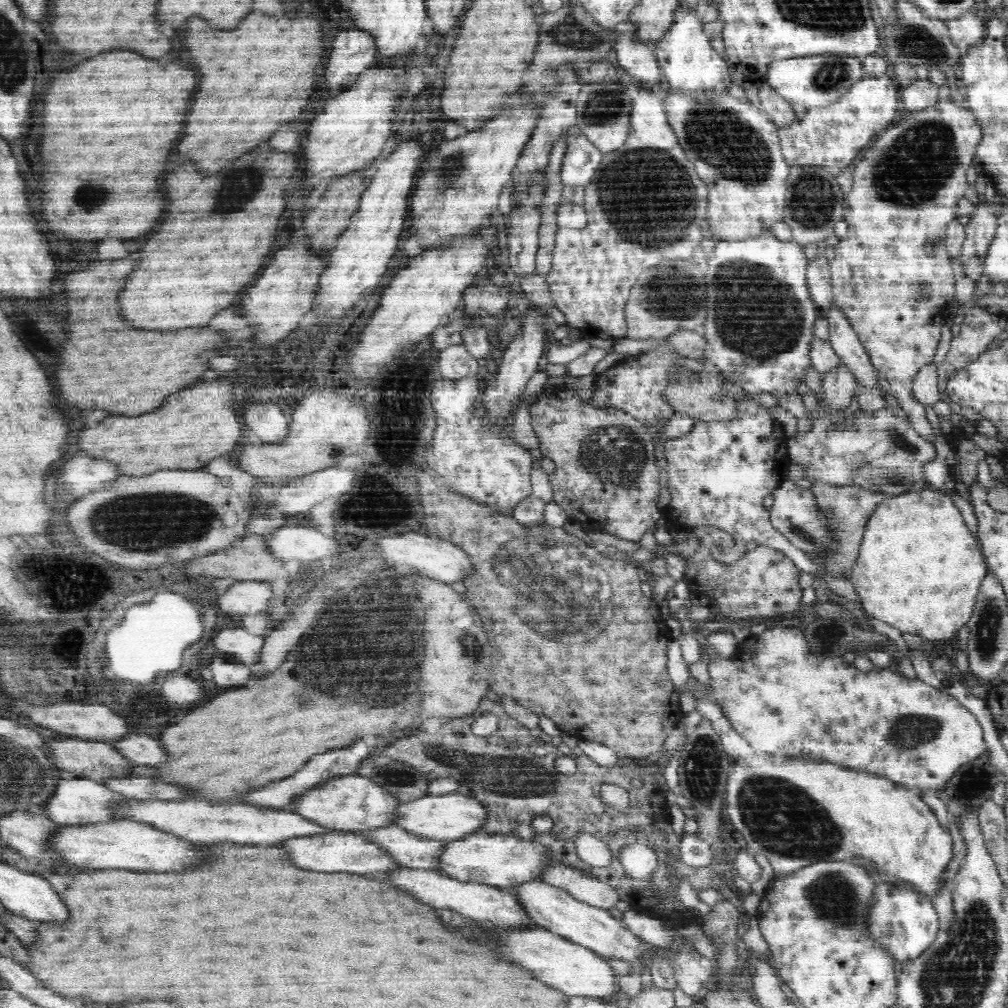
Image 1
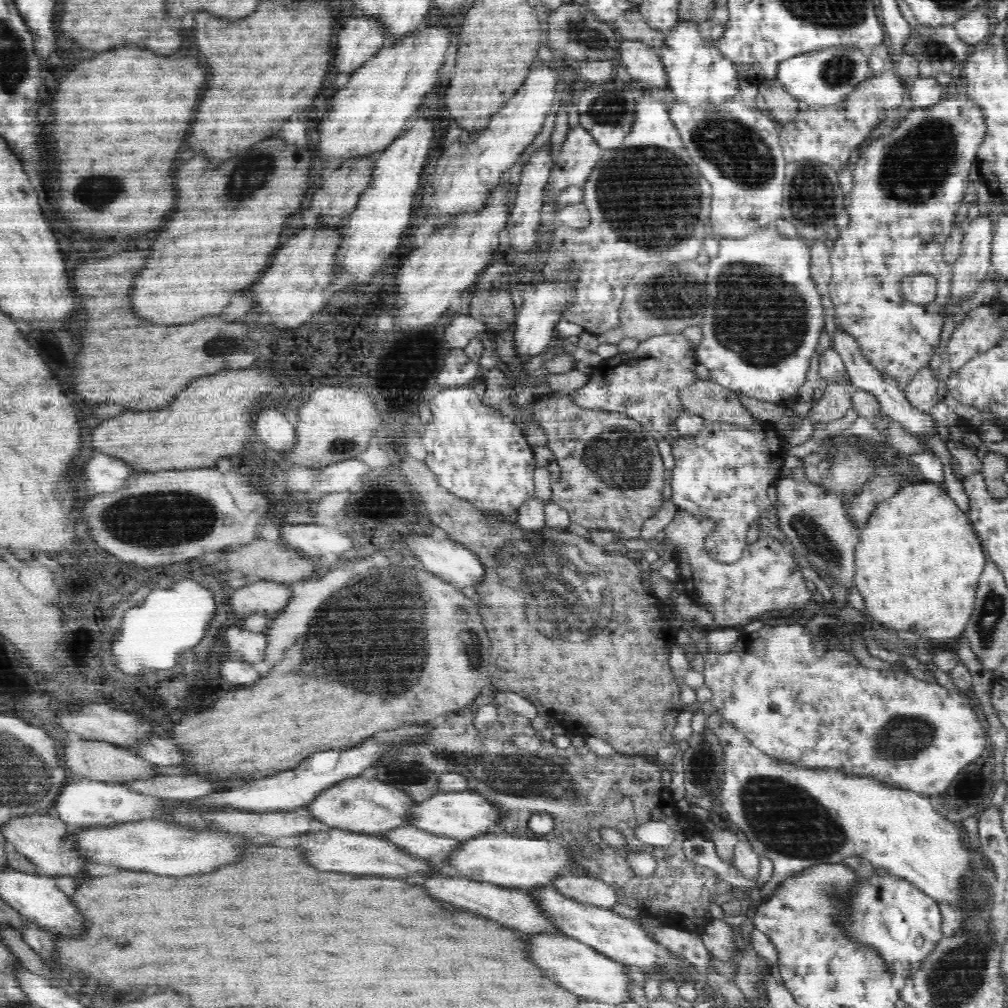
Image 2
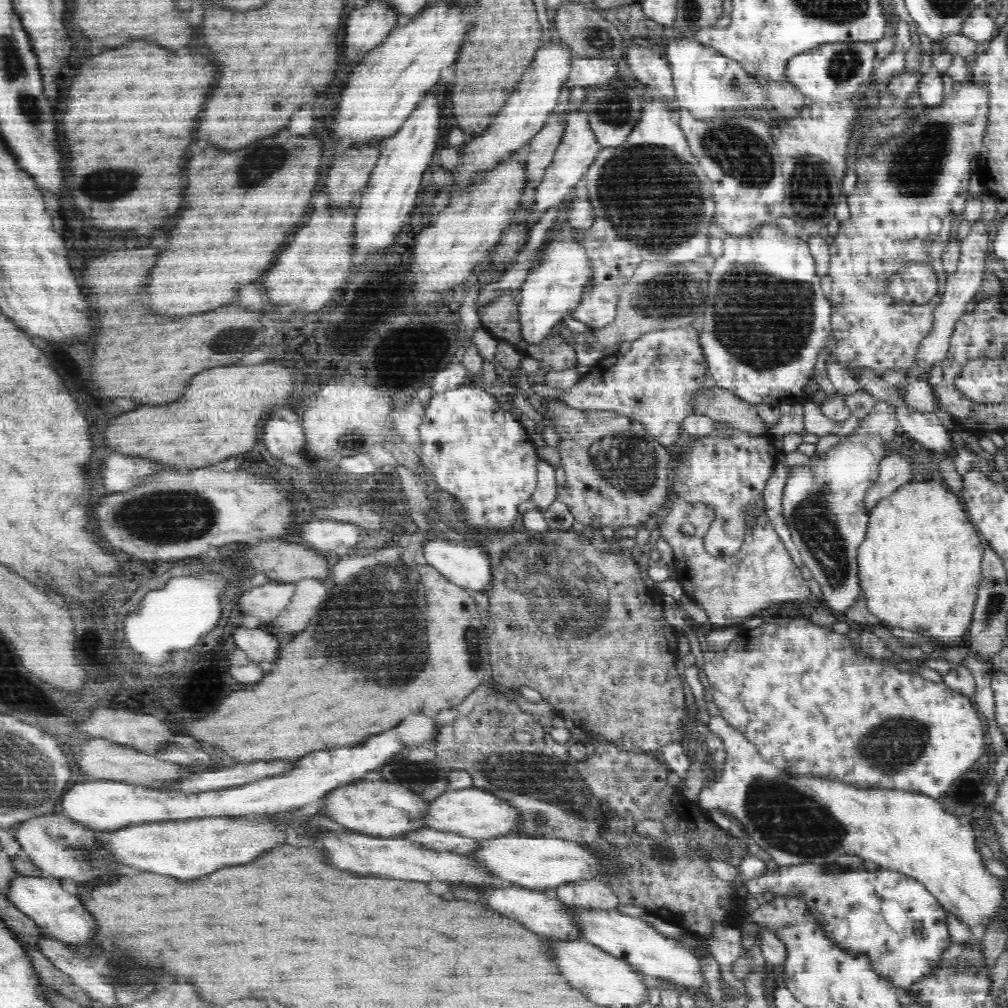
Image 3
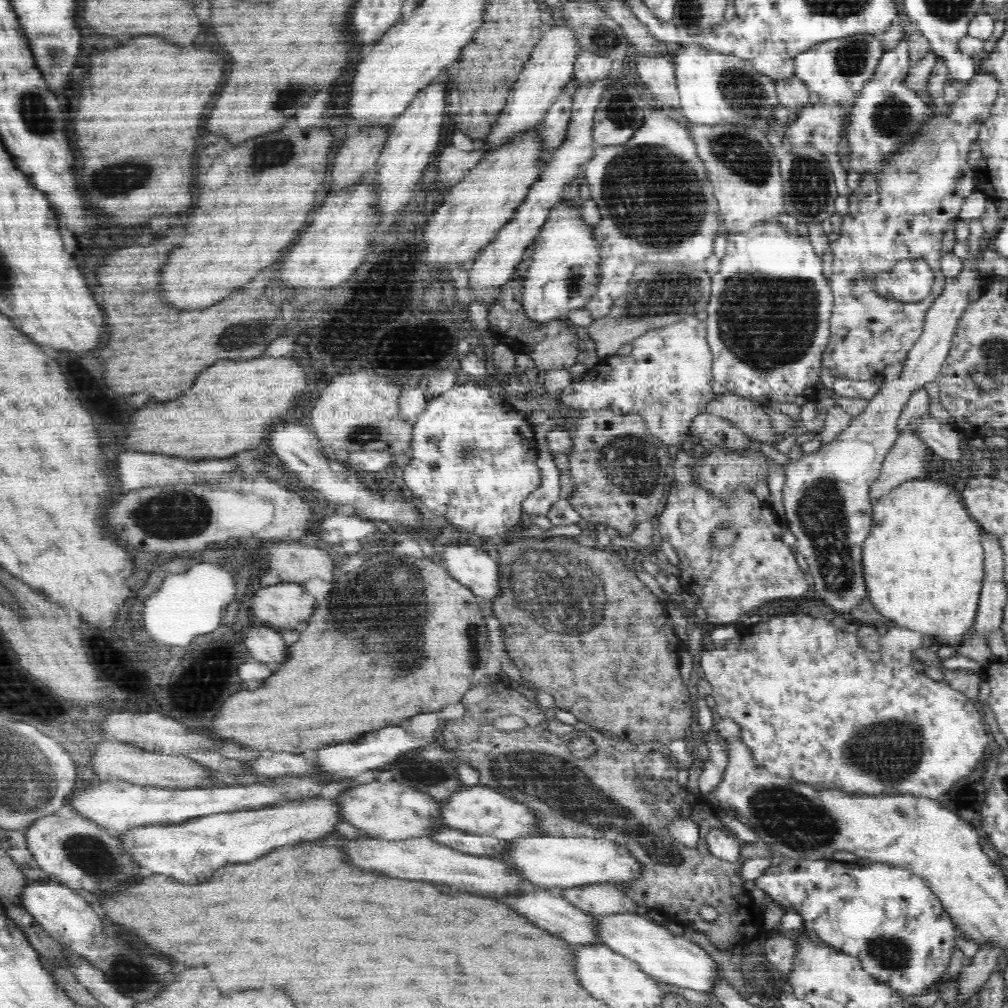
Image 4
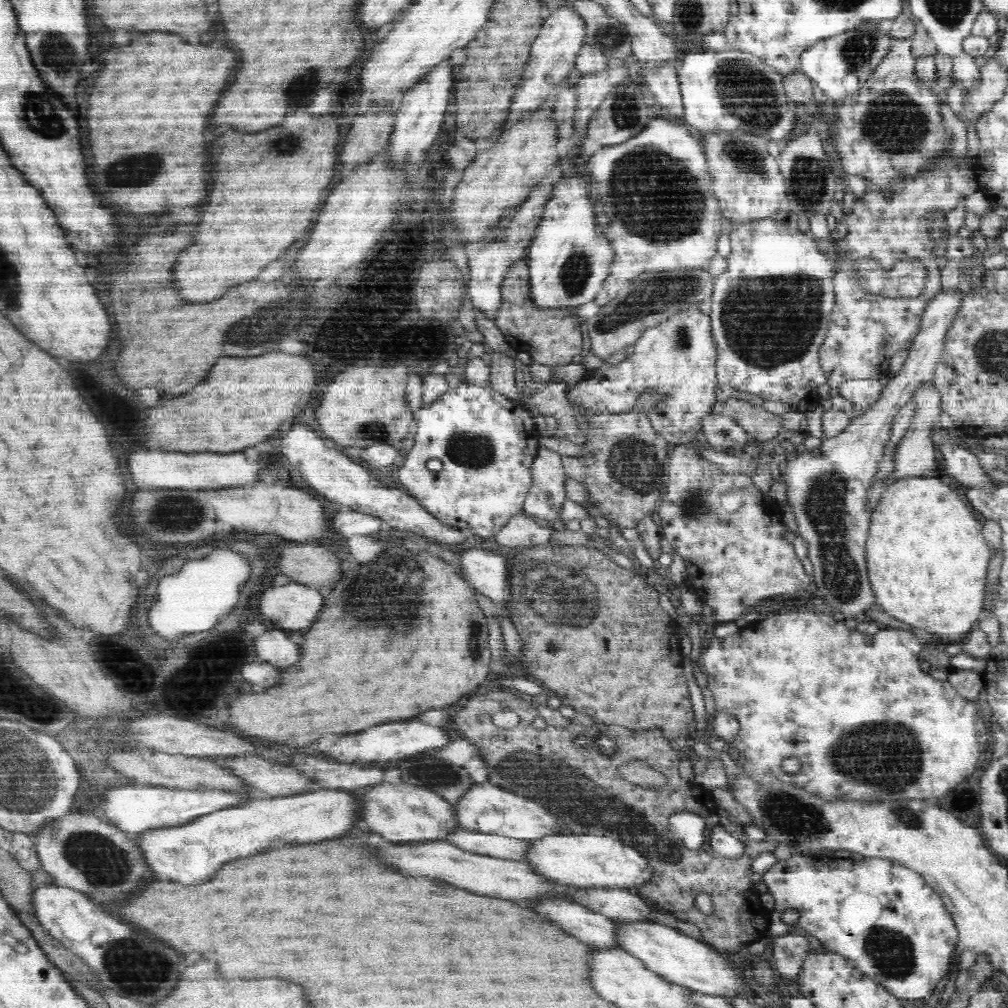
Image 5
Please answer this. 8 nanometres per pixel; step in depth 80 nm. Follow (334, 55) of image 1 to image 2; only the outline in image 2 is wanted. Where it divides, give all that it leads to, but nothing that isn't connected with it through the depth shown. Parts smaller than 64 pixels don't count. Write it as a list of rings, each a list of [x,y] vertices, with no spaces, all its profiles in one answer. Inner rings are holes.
[[[348,18],[344,28],[338,34],[336,42],[336,74],[337,78],[350,75],[369,57],[382,48],[386,42],[388,28],[386,23],[378,24],[370,18]]]

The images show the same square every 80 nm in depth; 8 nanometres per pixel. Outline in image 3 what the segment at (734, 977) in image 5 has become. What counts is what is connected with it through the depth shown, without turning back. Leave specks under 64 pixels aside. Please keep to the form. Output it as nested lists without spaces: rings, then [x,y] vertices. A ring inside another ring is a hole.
[[[571,907],[575,913],[575,920],[582,929],[582,940],[604,949],[604,952],[626,960],[637,971],[655,978],[670,980],[680,985],[680,990],[700,989],[704,984],[704,977],[700,972],[701,964],[697,954],[688,950],[684,944],[677,942],[656,931],[646,921],[630,917],[614,910],[586,910],[580,907]]]

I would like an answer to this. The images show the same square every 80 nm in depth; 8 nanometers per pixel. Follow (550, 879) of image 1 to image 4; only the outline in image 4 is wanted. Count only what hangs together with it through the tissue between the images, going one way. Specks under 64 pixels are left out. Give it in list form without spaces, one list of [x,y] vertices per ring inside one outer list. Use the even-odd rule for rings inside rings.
[[[596,883],[584,887],[564,889],[562,896],[593,916],[632,913],[638,907],[631,898],[628,898],[621,889],[614,884]]]

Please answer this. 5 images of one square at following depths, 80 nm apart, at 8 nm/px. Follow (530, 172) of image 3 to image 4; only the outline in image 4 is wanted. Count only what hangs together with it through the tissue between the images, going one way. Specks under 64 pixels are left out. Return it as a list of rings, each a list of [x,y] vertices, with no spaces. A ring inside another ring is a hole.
[[[566,93],[559,94],[556,102],[552,104],[550,110],[544,114],[544,119],[540,128],[540,135],[546,143],[546,161],[550,160],[552,152],[563,142],[567,133],[568,123],[571,117],[573,97]]]

